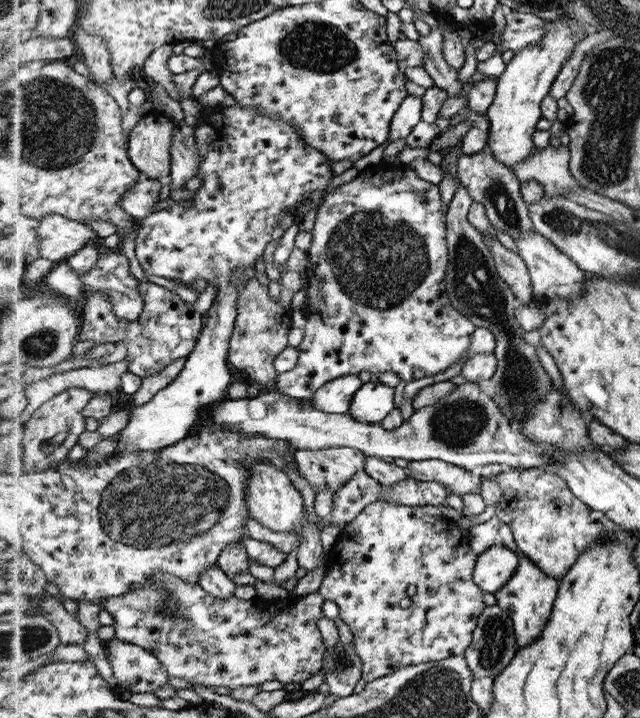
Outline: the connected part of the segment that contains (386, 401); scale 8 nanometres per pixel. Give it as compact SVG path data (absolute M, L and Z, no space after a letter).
M368 381L354 394L349 413L363 423L379 423L394 408L394 389Z

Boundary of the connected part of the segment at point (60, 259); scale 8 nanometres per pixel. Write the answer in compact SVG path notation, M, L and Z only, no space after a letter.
M63 214L46 216L40 225L42 267L68 262L96 238L98 232L87 223Z

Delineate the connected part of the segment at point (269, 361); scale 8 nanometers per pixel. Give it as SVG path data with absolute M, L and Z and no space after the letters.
M254 277L241 292L238 301L238 318L231 340L230 360L234 367L247 372L255 384L260 384L261 392L275 390L277 370L274 359L288 346L288 330L292 327L291 314L281 297L272 298L268 287Z

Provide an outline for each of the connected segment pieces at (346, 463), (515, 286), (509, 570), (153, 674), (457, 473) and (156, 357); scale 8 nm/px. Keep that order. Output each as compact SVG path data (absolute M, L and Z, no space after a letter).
M350 447L297 450L294 453L297 469L316 492L329 489L333 496L358 470L364 471L366 460L363 451Z
M484 235L484 240L490 248L496 271L500 278L510 287L511 293L520 305L535 302L528 267L521 256L504 247L494 235Z
M501 543L487 548L477 555L474 581L489 594L495 594L516 572L519 560L516 552Z
M117 638L106 644L117 685L134 693L152 693L170 682L171 674L155 651Z
M410 461L406 470L412 479L438 482L459 497L467 493L481 493L482 480L477 472L466 471L443 461Z
M150 281L142 282L139 289L143 291L144 298L147 299L147 308L140 315L137 321L120 318L115 311L115 304L108 293L102 291L87 294L87 303L85 304L83 316L85 322L82 326L79 341L94 340L96 343L116 342L116 344L125 344L129 351L124 360L129 360L129 371L138 376L152 376L162 370L166 370L176 360L189 357L199 344L199 338L205 330L204 315L196 312L196 306L184 301L182 296L172 292L166 286L151 283Z

